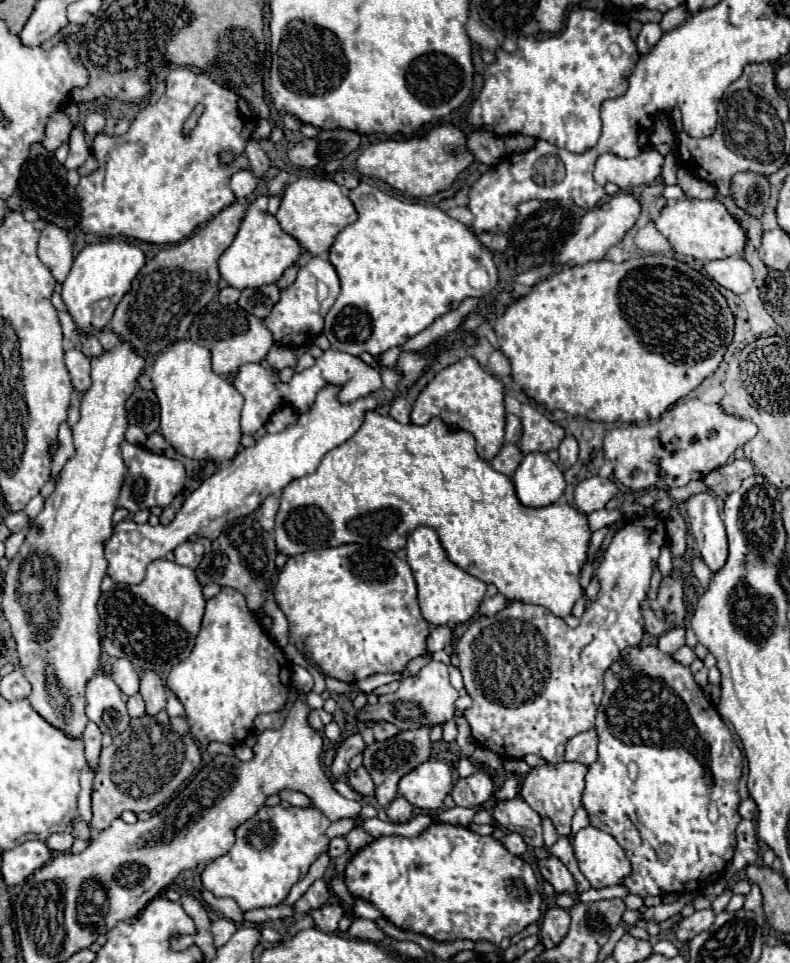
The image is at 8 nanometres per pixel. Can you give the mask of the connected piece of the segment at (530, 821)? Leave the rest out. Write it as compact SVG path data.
M521 797L499 801L493 807L493 819L499 827L505 827L507 831L519 833L527 845L531 845L535 849L543 847L541 817Z

